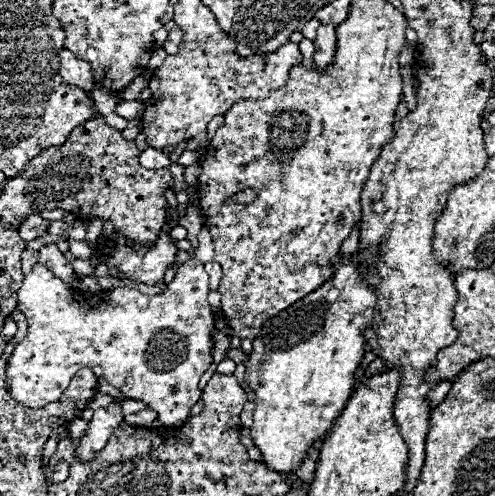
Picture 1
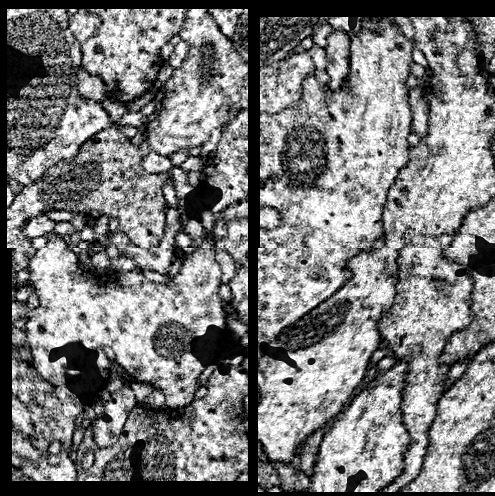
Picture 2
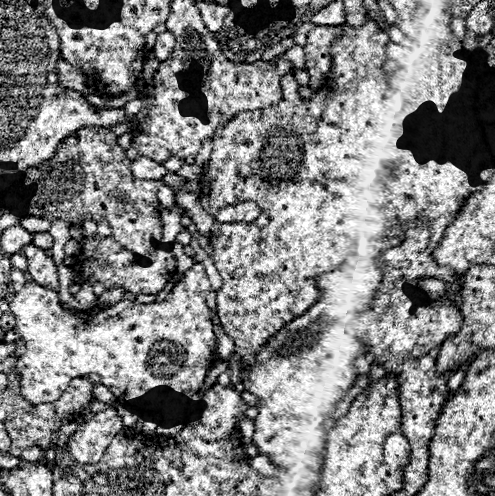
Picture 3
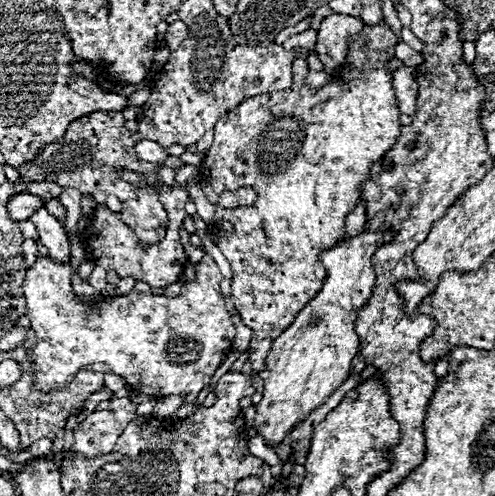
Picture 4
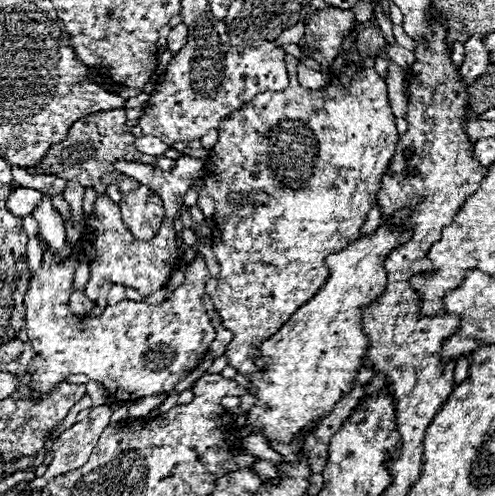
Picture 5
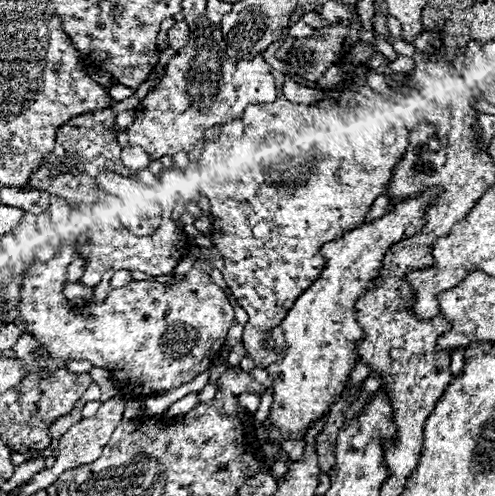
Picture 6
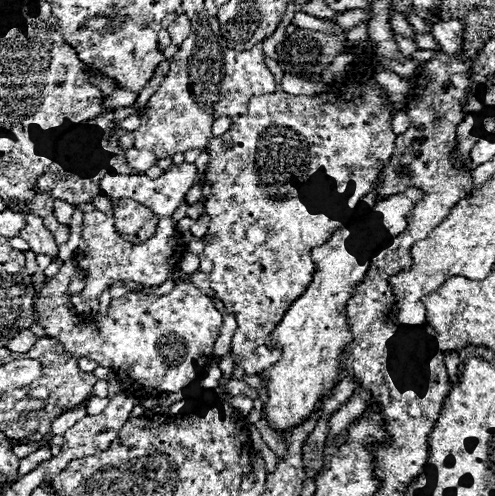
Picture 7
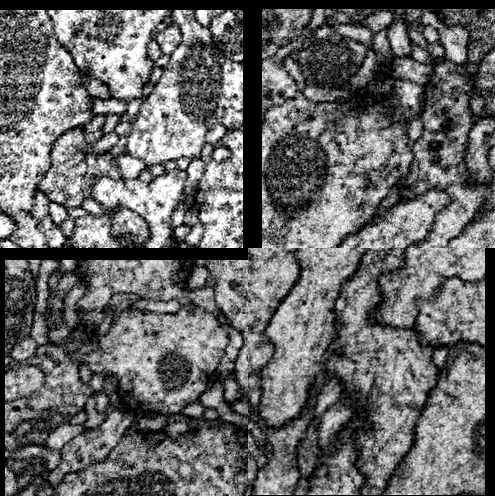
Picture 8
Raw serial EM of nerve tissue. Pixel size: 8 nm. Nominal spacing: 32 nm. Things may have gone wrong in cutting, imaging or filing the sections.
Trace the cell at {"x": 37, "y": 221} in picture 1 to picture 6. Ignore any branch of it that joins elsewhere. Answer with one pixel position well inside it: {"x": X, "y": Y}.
{"x": 3, "y": 220}

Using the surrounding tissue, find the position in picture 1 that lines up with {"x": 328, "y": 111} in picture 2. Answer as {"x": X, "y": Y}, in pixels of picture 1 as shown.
{"x": 313, "y": 96}

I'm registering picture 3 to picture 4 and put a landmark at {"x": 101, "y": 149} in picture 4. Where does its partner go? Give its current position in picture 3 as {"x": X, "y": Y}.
{"x": 91, "y": 171}

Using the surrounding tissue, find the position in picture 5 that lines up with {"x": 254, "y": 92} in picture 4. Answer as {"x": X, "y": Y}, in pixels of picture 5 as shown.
{"x": 255, "y": 91}

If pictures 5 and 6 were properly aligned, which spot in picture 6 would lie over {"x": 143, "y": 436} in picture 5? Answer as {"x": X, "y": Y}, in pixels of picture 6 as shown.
{"x": 159, "y": 441}

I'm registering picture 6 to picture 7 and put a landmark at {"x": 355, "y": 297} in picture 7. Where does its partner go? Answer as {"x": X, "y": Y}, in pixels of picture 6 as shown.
{"x": 364, "y": 291}

